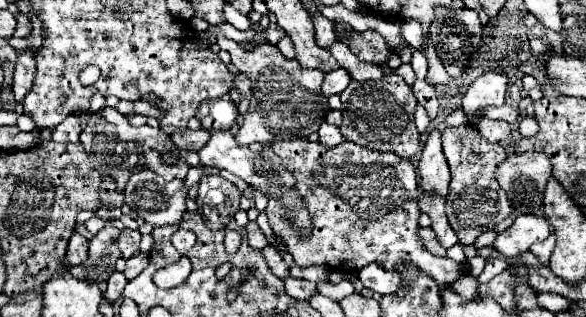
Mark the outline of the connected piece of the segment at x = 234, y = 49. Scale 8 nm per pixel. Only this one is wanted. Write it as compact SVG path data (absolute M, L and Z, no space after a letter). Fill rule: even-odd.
M218 37L220 49L226 49L232 57L232 63L252 81L252 107L244 115L244 123L236 135L240 145L250 143L272 143L276 137L288 135L290 139L308 137L318 131L320 123L326 121L330 111L328 97L322 93L322 71L304 69L296 59L286 59L276 45L262 43L254 51L244 51L236 41Z

